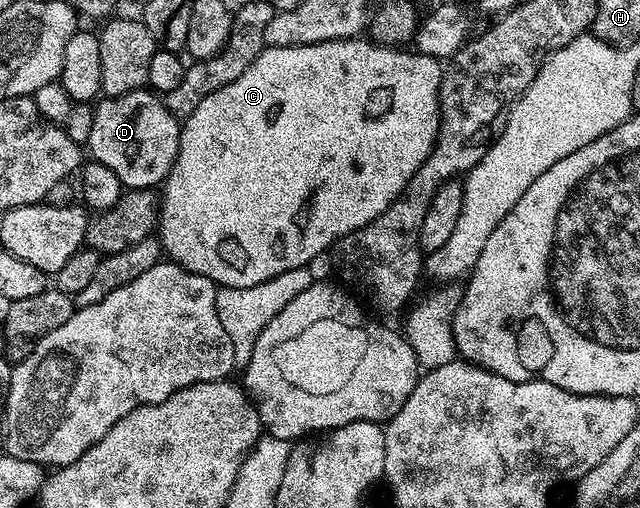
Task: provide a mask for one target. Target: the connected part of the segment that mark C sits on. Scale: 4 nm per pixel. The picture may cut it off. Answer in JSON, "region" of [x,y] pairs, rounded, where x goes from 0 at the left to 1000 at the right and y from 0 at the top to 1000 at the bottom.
{"region":[[[569,77],[517,79],[458,94],[414,93],[403,114],[384,130],[384,146],[366,154],[359,169],[334,177],[334,185],[322,185],[322,193],[309,201],[303,224],[286,230],[275,317],[263,337],[263,352],[253,362],[247,443],[250,486],[267,518],[283,520],[303,539],[316,539],[347,567],[403,563],[403,555],[434,547],[434,539],[447,539],[447,531],[480,528],[494,500],[514,494],[531,467],[584,437],[584,429],[591,429],[591,421],[597,421],[628,382],[653,327],[666,319],[672,295],[681,283],[681,266],[688,254],[691,126],[680,110],[656,118],[658,102],[625,102],[631,98],[592,83],[580,87]]]}

